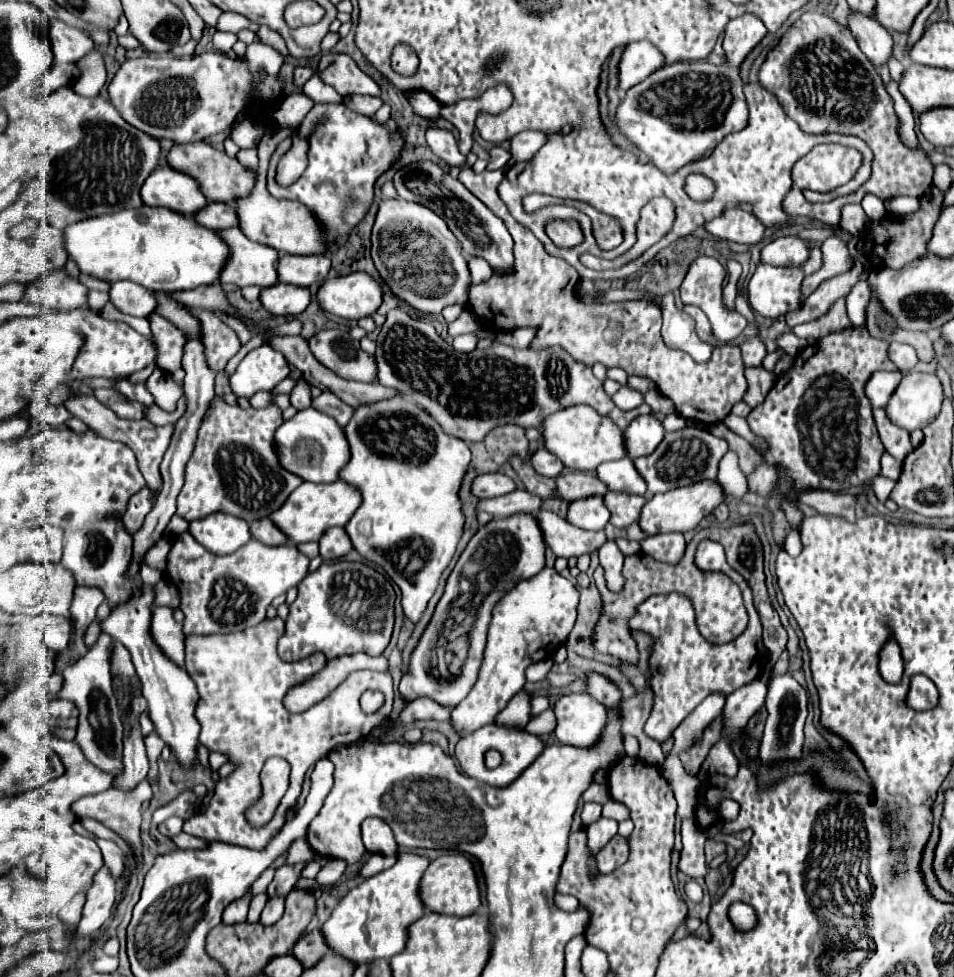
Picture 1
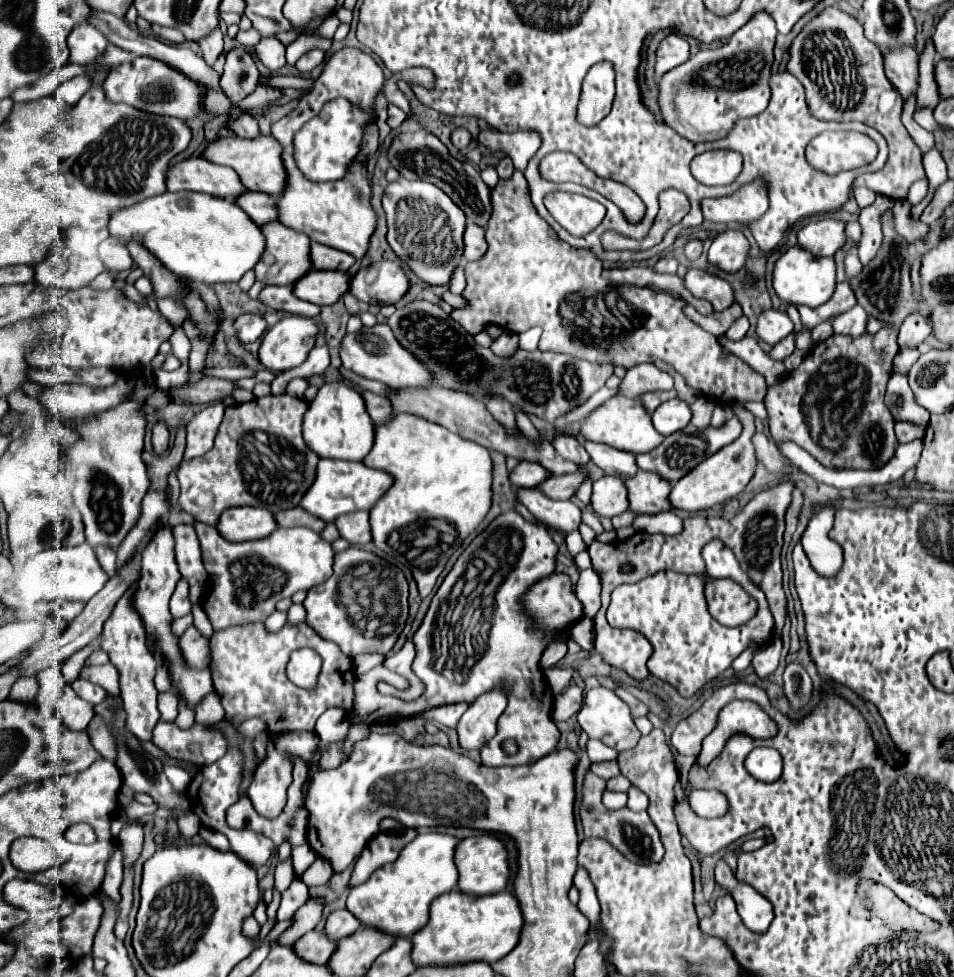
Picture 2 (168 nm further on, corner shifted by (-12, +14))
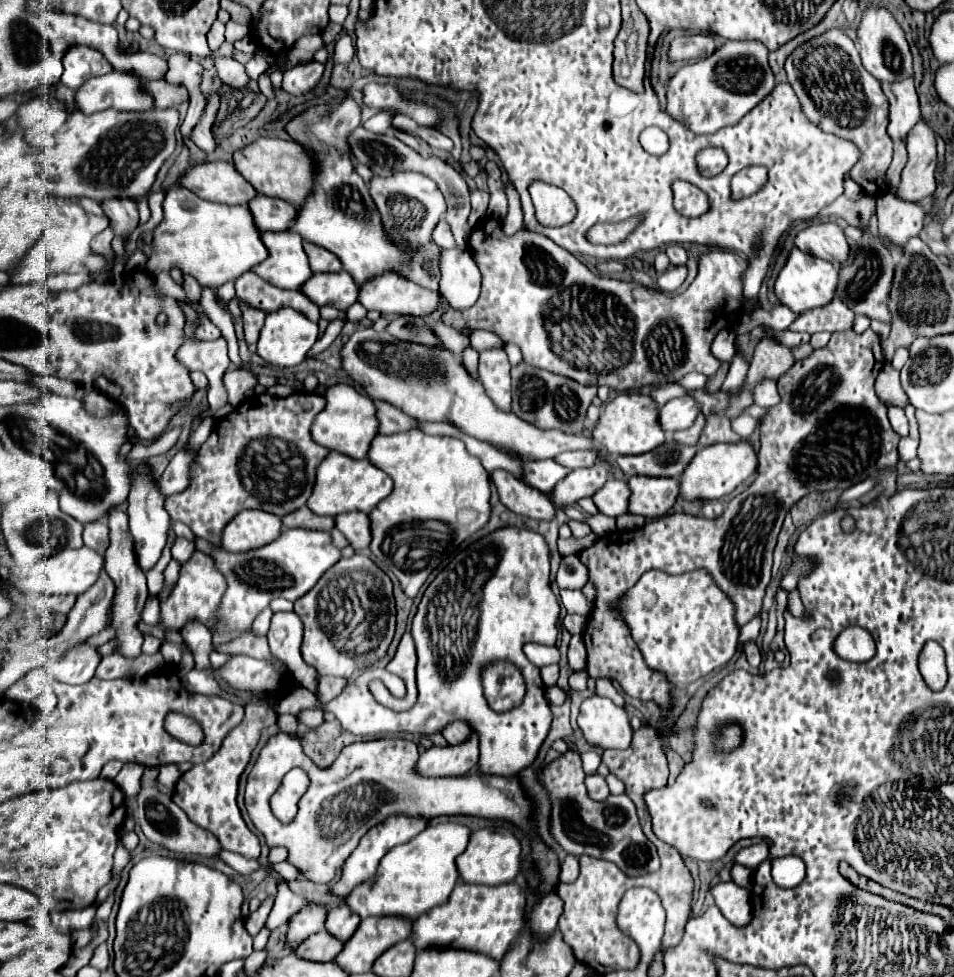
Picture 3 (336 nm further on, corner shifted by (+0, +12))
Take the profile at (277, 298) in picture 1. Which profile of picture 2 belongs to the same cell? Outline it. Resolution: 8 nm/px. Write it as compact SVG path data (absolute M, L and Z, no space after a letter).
M311 270L295 282L293 292L297 298L325 306L339 302L349 292L351 274L341 270Z

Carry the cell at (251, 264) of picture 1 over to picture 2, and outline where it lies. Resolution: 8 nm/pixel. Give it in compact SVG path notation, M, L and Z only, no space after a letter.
M271 222L261 226L265 238L267 238L267 250L259 258L255 270L255 276L263 284L277 284L277 286L291 286L295 280L303 278L311 270L311 240L297 230L291 230L283 226L281 222Z

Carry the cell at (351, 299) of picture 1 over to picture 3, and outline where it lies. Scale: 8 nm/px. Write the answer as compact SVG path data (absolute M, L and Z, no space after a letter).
M383 272L359 288L359 302L381 314L409 314L425 318L437 308L439 294L417 286L393 272Z

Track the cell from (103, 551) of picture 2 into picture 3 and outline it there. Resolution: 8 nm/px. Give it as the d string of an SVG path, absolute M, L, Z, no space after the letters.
M107 522L87 524L85 530L83 530L83 544L103 556L107 546L109 546L109 526L107 526Z

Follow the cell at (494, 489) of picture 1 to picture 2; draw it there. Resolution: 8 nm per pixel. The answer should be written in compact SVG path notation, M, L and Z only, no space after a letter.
M519 462L515 466L515 470L511 472L511 484L513 486L539 486L543 480L547 480L551 476L551 472L547 472L547 468L543 468L541 464L535 462Z

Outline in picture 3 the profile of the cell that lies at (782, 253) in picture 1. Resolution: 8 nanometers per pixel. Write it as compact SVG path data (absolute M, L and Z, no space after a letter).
M823 222L801 230L795 236L795 246L805 254L841 264L849 256L849 244L843 230L833 222Z

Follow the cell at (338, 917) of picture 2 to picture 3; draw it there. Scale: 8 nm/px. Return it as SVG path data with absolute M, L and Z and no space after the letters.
M347 906L341 908L331 908L327 914L327 922L325 922L325 930L329 934L335 934L335 938L339 938L341 942L347 942L353 932L357 930L361 918L357 914L353 914L351 910L347 910Z

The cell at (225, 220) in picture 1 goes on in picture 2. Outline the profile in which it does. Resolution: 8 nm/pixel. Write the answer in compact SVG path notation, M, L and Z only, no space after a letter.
M245 192L237 198L237 204L257 222L269 224L277 220L277 198L263 192Z

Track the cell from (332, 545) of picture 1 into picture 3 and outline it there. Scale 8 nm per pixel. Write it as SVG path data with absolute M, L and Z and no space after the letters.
M353 511L339 514L339 518L335 518L335 528L339 528L343 532L343 536L349 540L349 544L353 546L355 552L365 550L371 542L367 513Z

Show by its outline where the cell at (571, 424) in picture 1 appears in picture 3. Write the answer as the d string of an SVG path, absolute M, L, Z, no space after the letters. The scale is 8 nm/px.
M621 392L609 400L593 428L593 440L605 448L609 454L645 454L637 450L653 450L665 442L665 432L657 424L657 406L647 394Z

